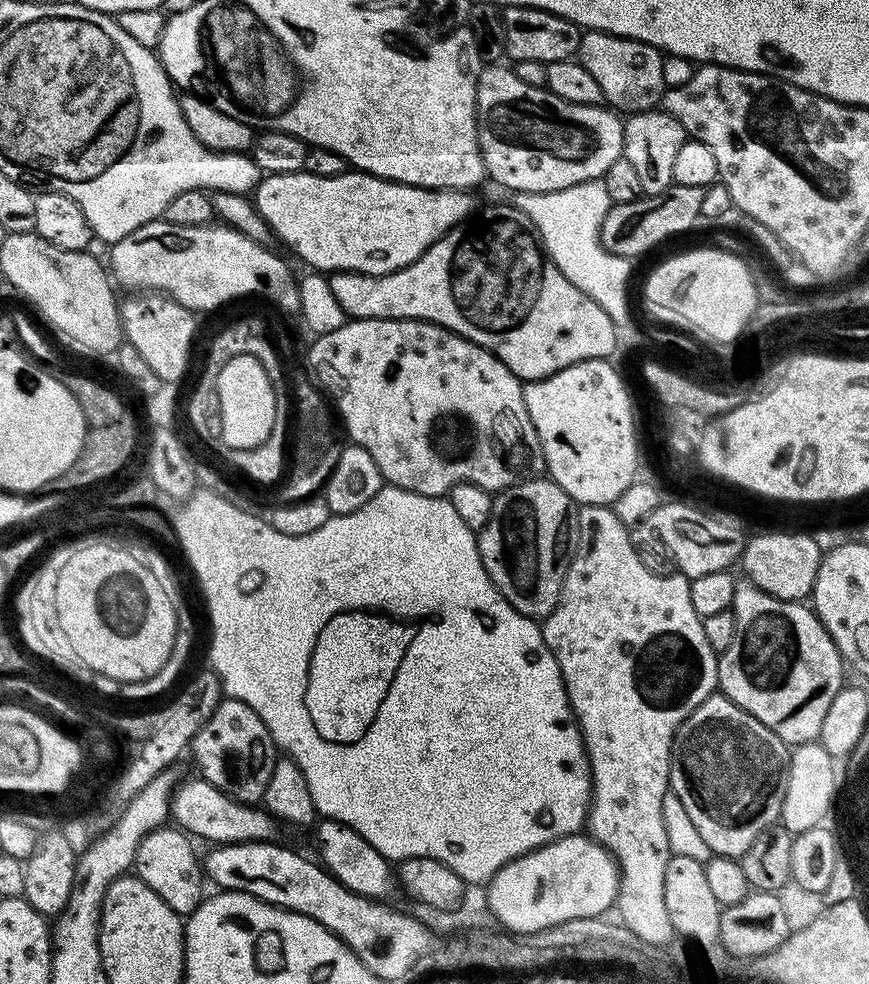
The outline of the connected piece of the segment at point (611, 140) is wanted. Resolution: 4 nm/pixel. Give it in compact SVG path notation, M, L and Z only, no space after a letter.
M492 62L481 67L478 86L476 87L476 123L480 130L480 153L484 159L485 173L496 184L509 188L512 194L518 192L553 192L554 190L566 190L566 186L578 186L578 182L587 180L599 180L614 166L616 160L621 159L624 154L624 120L611 107L595 104L594 106L578 106L574 102L566 102L549 92L547 88L535 88L526 86L522 78L511 67L503 68L500 62Z

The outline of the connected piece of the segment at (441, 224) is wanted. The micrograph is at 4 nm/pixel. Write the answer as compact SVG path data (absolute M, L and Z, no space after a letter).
M349 170L343 176L335 176L334 178L318 178L309 172L291 172L290 174L271 174L265 175L260 183L256 185L254 193L254 203L257 210L262 214L262 218L272 227L273 237L277 241L281 240L286 247L292 252L297 252L306 263L309 269L315 270L320 274L331 274L333 272L364 272L368 276L381 276L387 272L398 270L402 266L406 266L410 262L414 262L427 248L434 242L438 242L450 229L467 220L474 211L472 205L473 193L468 190L459 188L419 188L418 186L410 186L409 184L399 184L393 180L383 180L377 176L369 176L366 172L357 172Z

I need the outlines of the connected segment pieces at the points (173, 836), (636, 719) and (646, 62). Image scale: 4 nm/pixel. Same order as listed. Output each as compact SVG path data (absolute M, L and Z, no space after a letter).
M165 826L146 834L136 851L134 875L146 882L146 886L150 886L150 890L154 890L154 894L182 918L191 916L206 899L206 872L201 857L200 860L196 857L195 846L187 832L176 826Z
M589 504L581 507L578 512L578 539L560 591L560 600L554 611L542 620L544 641L550 654L554 654L554 662L558 662L558 670L566 686L572 714L576 725L580 728L580 737L584 740L584 753L588 755L588 762L592 765L592 799L588 806L587 831L591 838L610 852L616 861L616 867L619 869L619 892L616 896L615 907L620 908L619 919L623 927L631 931L638 940L659 946L671 945L668 943L674 940L670 914L666 910L666 866L670 853L664 821L664 797L670 792L668 775L672 757L672 739L682 726L682 722L686 722L686 718L690 718L690 714L694 714L694 710L698 710L698 706L702 706L702 702L706 702L706 698L717 691L719 678L718 654L712 649L710 642L706 642L706 630L702 630L702 618L698 610L694 610L694 602L690 602L688 582L689 579L686 576L661 574L646 567L632 544L629 525L620 521L618 514L611 507L603 504Z
M588 30L581 35L575 59L597 80L605 101L617 113L650 112L663 101L666 91L662 78L664 56L660 49L646 42Z

